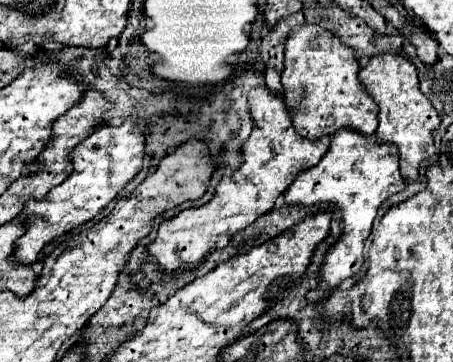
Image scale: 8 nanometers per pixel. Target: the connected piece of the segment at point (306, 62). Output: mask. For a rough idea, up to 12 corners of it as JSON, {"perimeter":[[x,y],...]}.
{"perimeter":[[320,26],[286,40],[284,102],[308,140],[372,136],[354,52]]}

